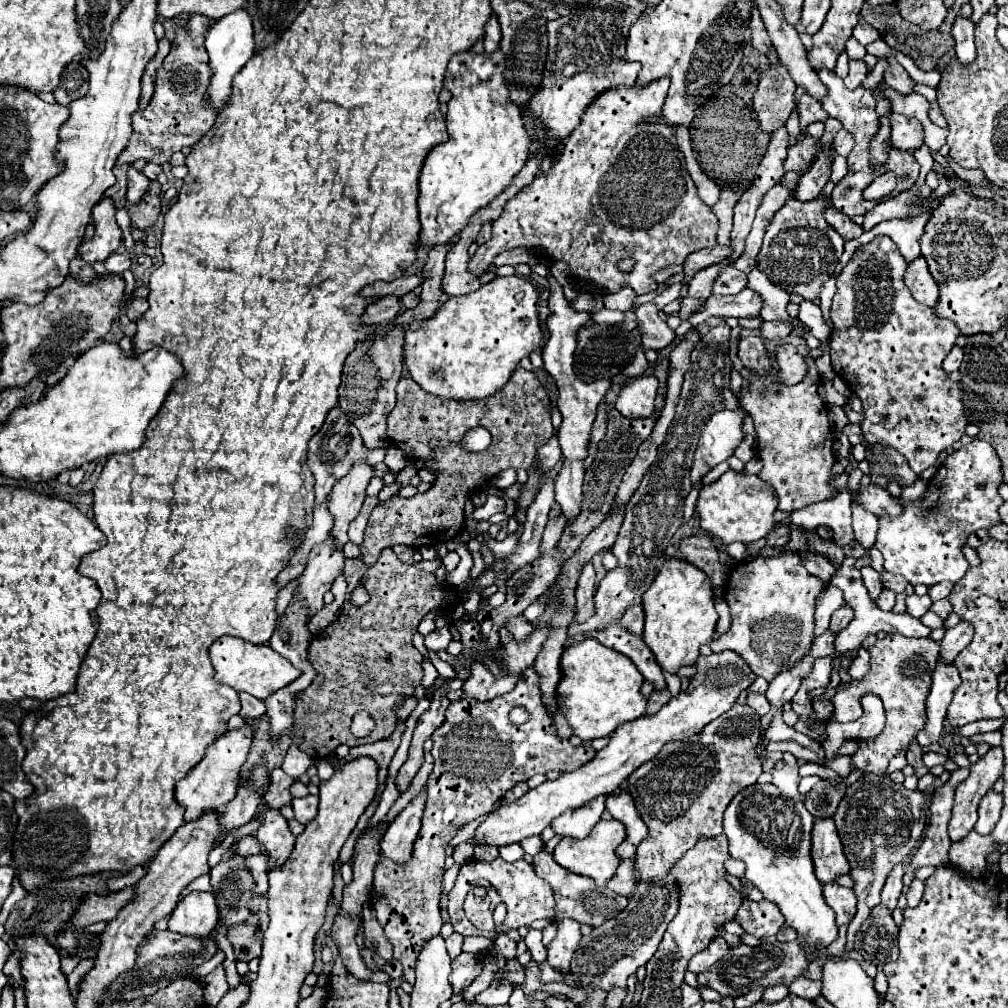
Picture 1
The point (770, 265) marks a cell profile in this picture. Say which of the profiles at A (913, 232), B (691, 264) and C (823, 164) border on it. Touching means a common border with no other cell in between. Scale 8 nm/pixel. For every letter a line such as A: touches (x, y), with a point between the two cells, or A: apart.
A: touches (839, 258)
B: apart
C: touches (806, 201)

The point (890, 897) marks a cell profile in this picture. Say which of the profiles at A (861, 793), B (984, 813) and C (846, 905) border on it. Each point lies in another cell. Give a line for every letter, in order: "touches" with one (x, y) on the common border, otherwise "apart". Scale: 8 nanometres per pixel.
A: touches (887, 877)
B: apart
C: apart

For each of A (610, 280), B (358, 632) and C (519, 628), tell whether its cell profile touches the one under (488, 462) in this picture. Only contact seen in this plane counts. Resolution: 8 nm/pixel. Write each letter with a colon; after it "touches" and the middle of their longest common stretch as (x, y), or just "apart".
A: apart
B: touches (378, 558)
C: apart

